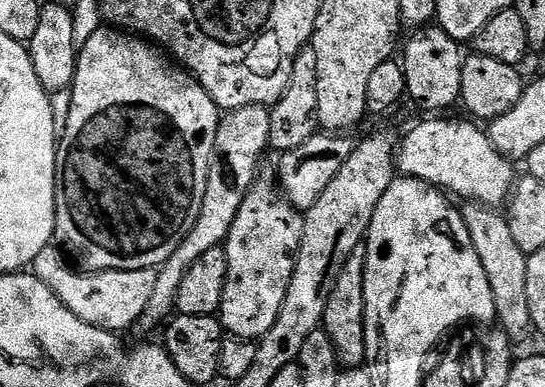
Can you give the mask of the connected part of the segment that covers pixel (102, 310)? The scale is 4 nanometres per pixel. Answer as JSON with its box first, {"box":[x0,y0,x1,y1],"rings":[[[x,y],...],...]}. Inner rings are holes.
{"box":[34,243,156,331],"rings":[[[52,243],[38,254],[34,262],[34,276],[46,283],[46,287],[50,287],[50,291],[54,291],[54,295],[58,295],[61,303],[74,311],[80,321],[109,331],[121,331],[137,324],[140,314],[150,303],[150,295],[154,295],[156,274],[156,269],[110,269],[106,273],[77,271],[69,258]]]}

